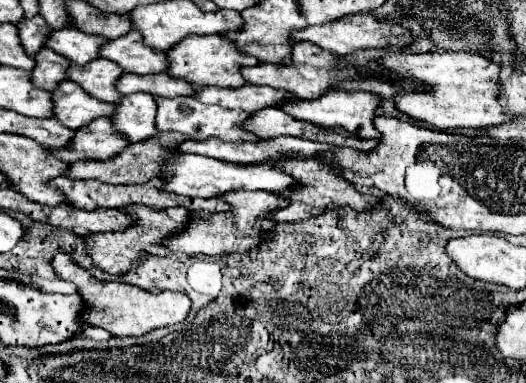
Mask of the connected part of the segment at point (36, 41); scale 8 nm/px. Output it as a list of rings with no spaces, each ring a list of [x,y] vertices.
[[[36,16],[36,18],[30,18],[30,20],[26,18],[24,26],[18,26],[18,30],[20,30],[20,40],[22,40],[24,50],[28,50],[28,54],[32,54],[32,56],[36,52],[40,52],[40,48],[46,46],[48,34],[54,32],[42,16]]]

